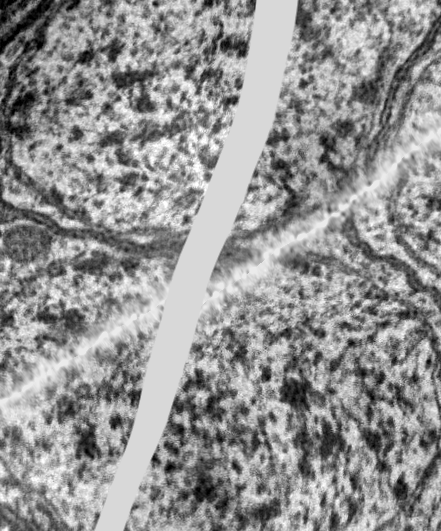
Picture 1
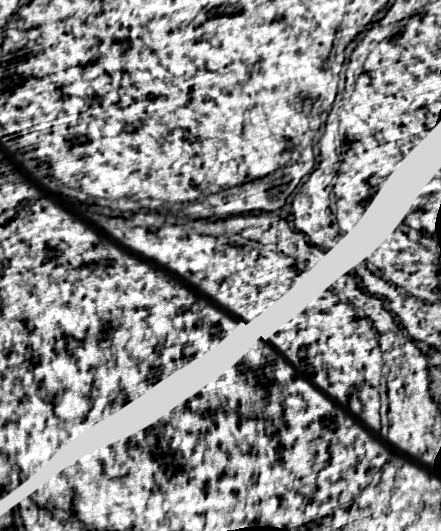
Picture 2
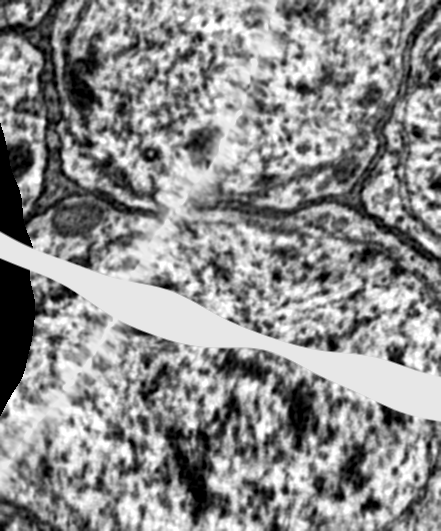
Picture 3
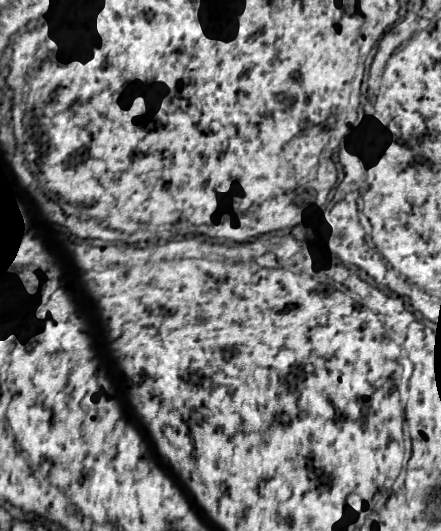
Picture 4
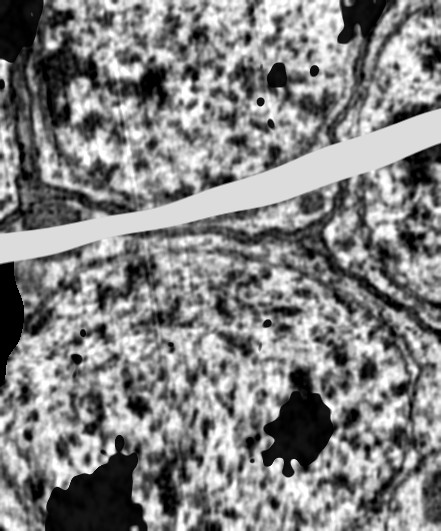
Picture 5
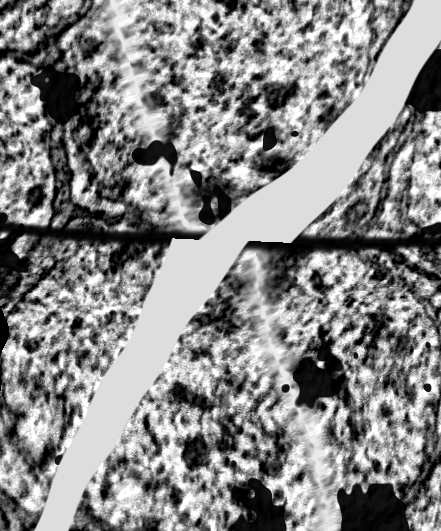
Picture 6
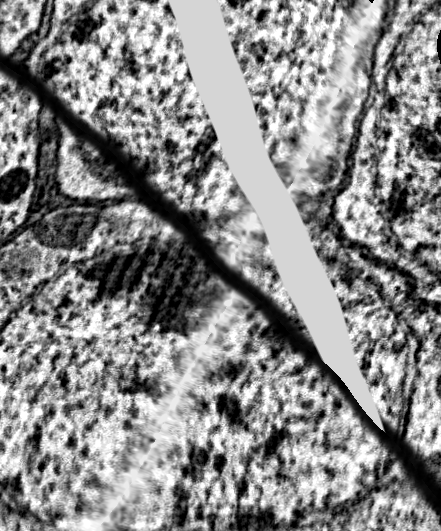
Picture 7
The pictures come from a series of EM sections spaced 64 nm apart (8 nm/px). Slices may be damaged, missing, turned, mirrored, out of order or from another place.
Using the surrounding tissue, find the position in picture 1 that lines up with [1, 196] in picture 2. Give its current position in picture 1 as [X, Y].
[15, 270]

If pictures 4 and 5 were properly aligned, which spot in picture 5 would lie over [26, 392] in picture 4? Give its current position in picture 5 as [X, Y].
[2, 425]

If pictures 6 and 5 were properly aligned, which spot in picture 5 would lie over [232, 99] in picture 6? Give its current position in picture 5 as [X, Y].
[214, 80]

